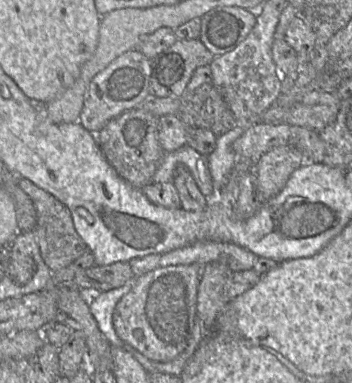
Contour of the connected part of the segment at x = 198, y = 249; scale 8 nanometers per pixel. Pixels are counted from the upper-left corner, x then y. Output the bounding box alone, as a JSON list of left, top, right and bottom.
[159,241,258,272]

